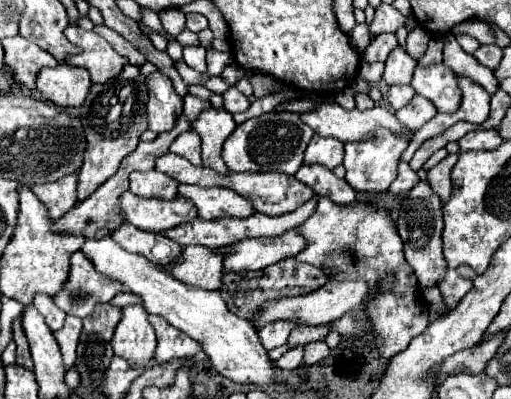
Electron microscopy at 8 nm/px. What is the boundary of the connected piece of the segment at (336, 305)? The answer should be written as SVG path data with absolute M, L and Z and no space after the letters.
M328 280L318 292L310 294L310 296L296 296L296 298L286 298L286 300L278 300L274 304L266 304L266 308L262 308L262 320L258 320L258 324L254 324L256 328L262 328L262 324L268 324L268 320L298 320L298 324L328 324L332 320L338 320L340 316L344 316L346 312L358 308L364 300L368 298L368 284L364 280Z

